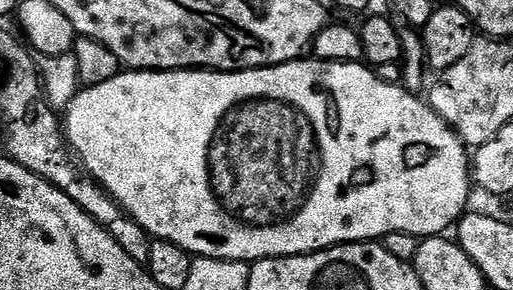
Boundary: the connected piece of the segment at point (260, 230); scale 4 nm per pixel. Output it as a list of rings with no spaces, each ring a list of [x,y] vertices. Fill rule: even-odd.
[[[315,58],[245,72],[124,70],[106,82],[79,89],[62,116],[64,135],[84,171],[120,203],[138,226],[148,231],[149,237],[174,242],[174,246],[182,246],[193,257],[255,262],[283,256],[309,256],[324,248],[337,248],[339,244],[376,242],[391,232],[414,234],[418,238],[447,233],[465,215],[469,207],[468,191],[474,188],[469,149],[460,135],[432,111],[431,103],[423,104],[417,93],[409,92],[399,83],[391,84],[371,71],[375,72],[360,62],[339,64]]]

